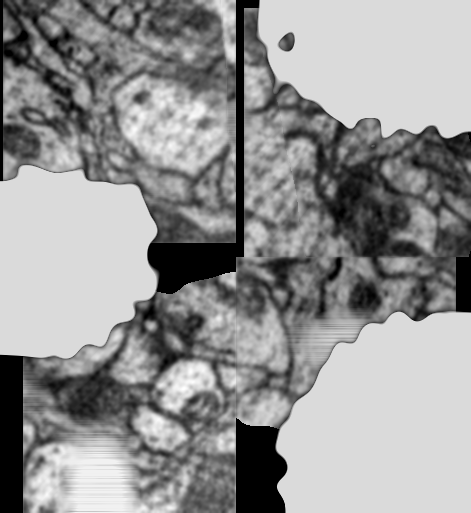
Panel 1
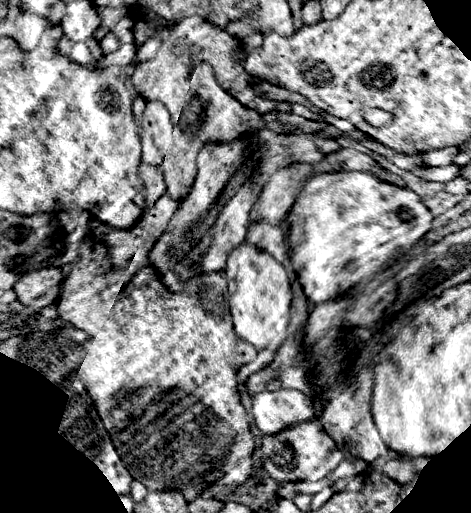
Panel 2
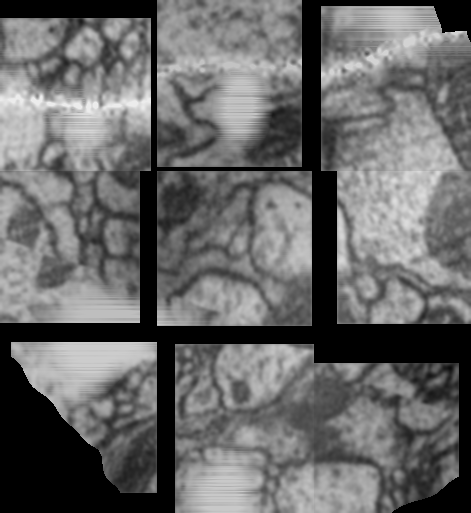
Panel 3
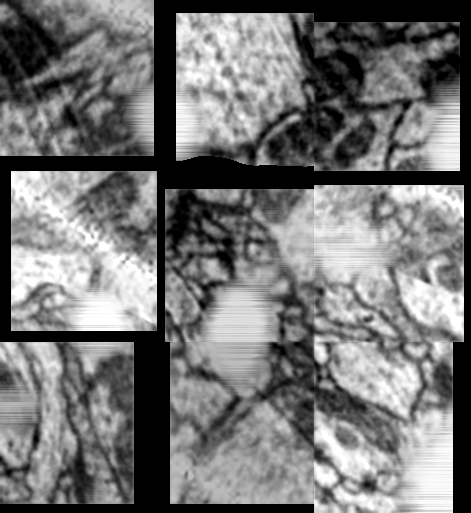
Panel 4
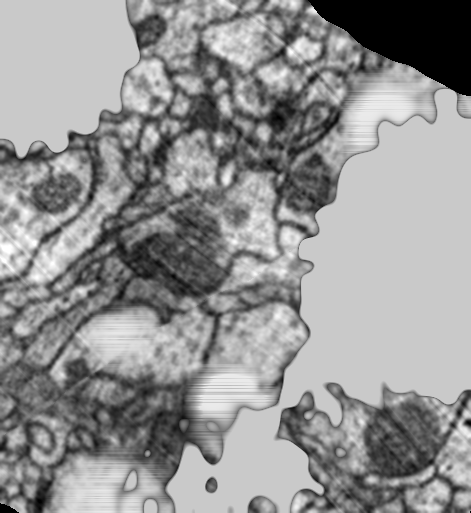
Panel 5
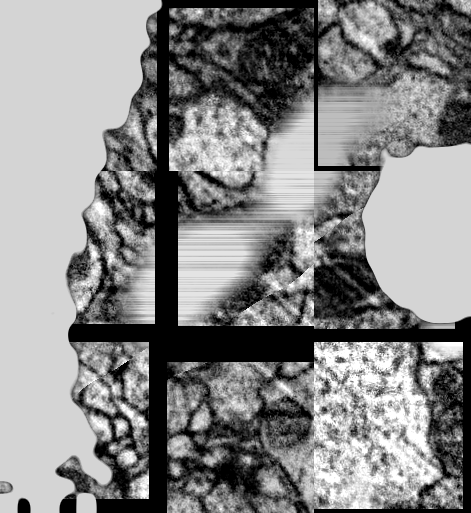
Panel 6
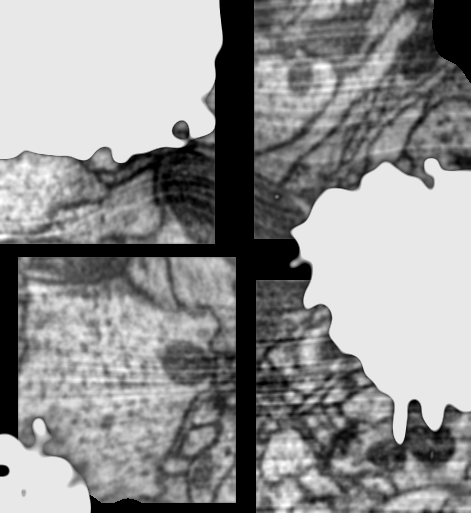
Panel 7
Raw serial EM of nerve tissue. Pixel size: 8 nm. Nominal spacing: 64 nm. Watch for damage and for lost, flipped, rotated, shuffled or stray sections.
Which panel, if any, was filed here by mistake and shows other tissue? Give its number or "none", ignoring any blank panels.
none

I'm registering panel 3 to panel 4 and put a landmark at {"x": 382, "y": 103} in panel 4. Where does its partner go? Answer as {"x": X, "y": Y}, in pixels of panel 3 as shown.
{"x": 208, "y": 151}

